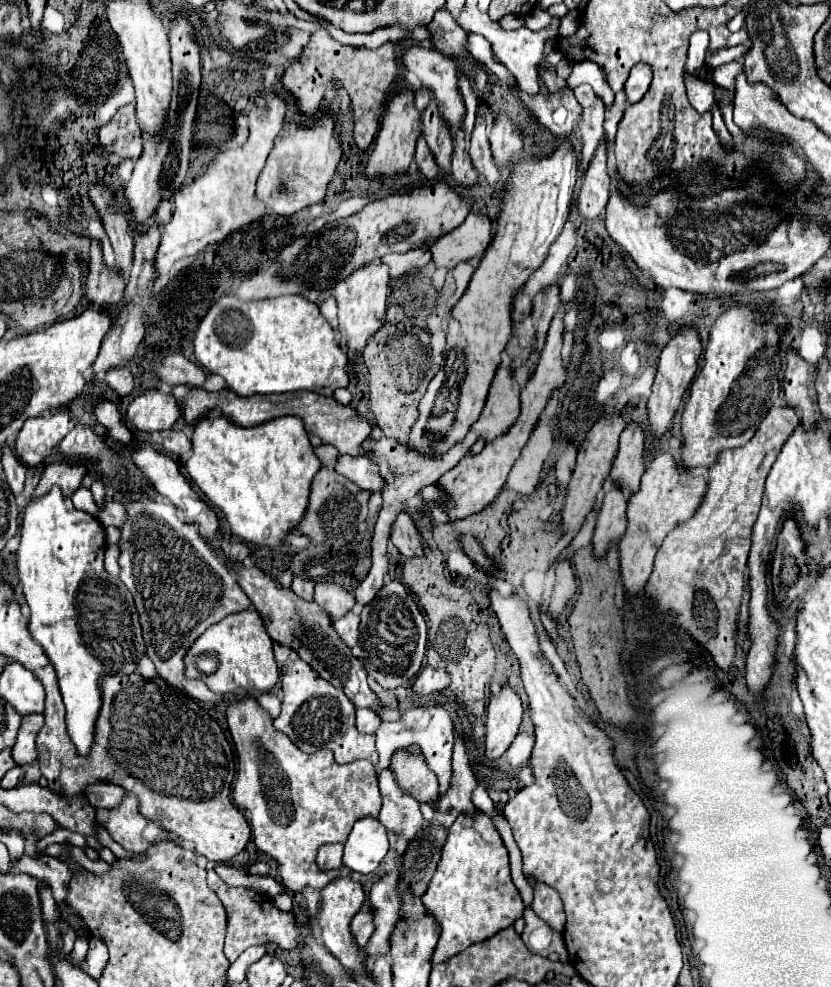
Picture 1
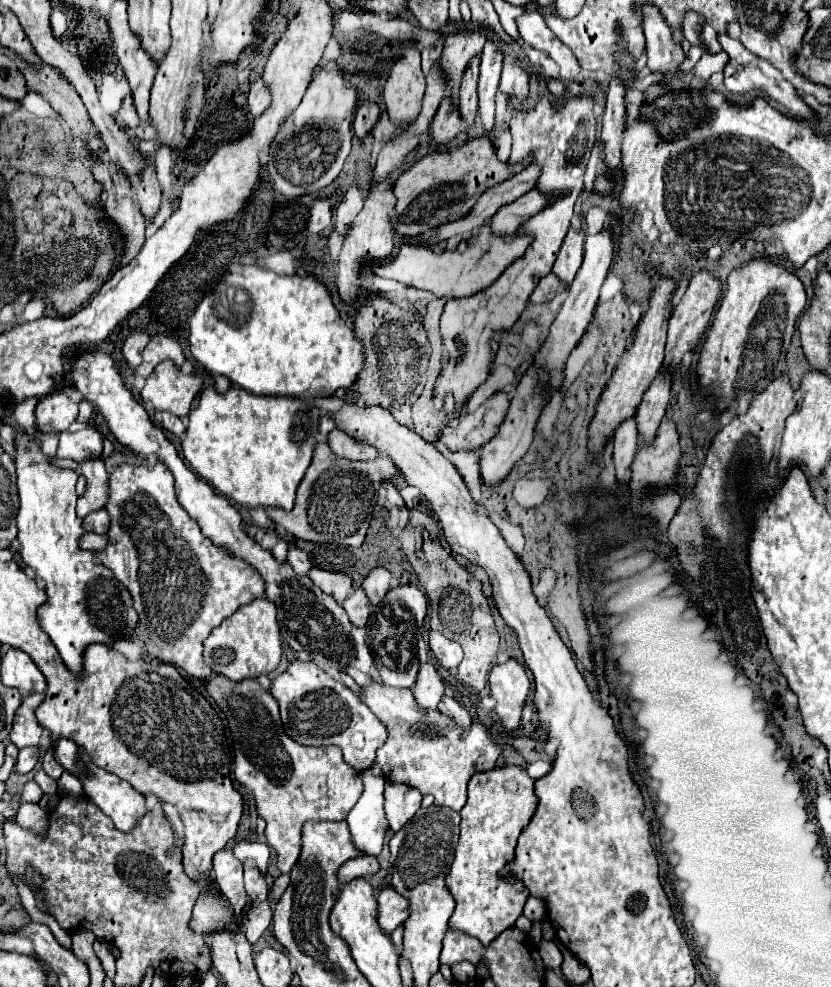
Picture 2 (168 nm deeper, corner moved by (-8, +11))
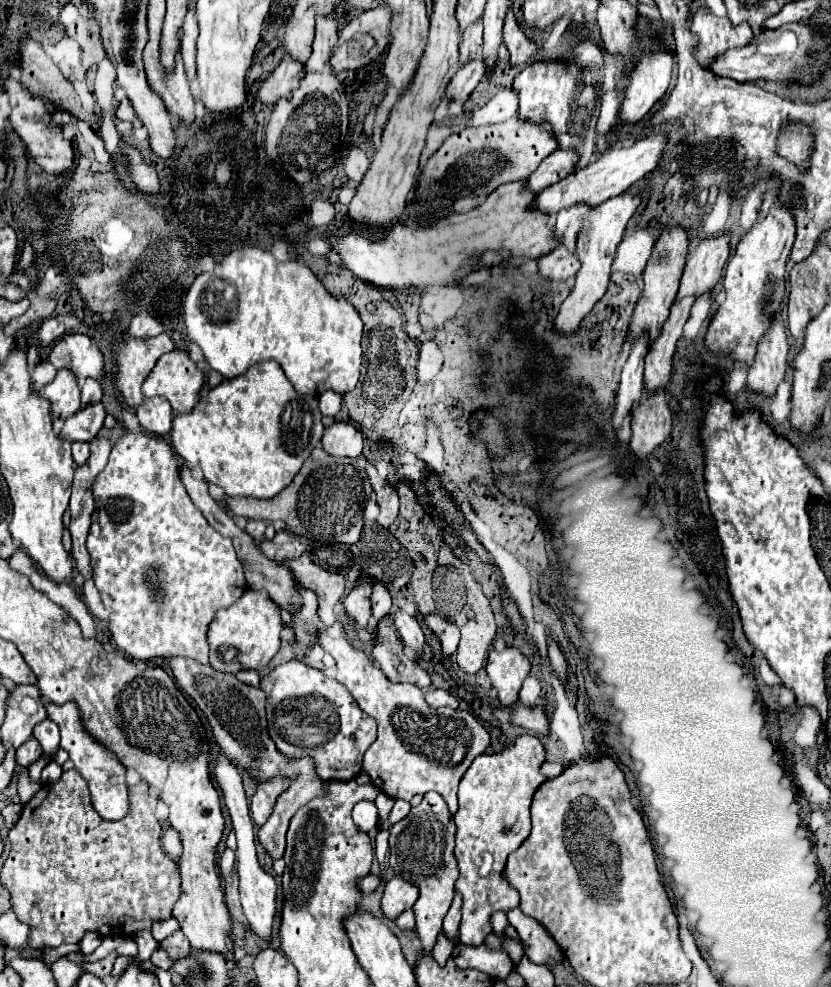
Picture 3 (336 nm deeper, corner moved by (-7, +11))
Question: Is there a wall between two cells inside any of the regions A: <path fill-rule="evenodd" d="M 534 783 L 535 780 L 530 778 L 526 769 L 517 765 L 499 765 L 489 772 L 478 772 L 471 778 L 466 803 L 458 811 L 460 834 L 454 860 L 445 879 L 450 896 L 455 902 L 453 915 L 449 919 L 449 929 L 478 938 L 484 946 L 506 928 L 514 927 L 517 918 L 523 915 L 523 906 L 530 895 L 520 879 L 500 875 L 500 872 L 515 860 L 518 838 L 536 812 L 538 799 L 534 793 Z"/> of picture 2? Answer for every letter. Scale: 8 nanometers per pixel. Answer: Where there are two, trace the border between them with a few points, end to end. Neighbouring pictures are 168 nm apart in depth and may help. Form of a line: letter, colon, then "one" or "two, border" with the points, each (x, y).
A: one

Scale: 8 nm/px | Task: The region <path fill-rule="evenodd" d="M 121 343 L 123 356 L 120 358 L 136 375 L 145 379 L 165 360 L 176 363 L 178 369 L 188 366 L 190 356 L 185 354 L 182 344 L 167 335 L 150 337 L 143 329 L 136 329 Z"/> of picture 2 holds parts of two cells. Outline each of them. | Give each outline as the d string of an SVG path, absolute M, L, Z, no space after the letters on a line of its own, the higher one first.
M143 329L133 330L132 333L121 343L123 343L123 359L129 368L137 369L143 363L143 350L150 342L150 335Z
M156 335L150 337L150 342L143 350L143 363L134 369L135 374L145 379L150 376L158 364L165 360L176 363L176 368L187 368L190 356L183 351L182 344L177 339L167 335Z

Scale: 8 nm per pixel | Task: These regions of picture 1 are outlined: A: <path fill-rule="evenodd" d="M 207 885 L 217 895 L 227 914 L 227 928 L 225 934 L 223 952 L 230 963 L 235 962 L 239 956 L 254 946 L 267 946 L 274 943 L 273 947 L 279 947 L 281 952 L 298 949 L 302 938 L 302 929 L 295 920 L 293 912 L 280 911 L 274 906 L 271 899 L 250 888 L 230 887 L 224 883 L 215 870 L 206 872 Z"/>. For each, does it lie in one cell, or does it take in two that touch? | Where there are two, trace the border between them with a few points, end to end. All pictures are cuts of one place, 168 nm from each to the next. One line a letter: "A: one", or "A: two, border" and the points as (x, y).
A: one

